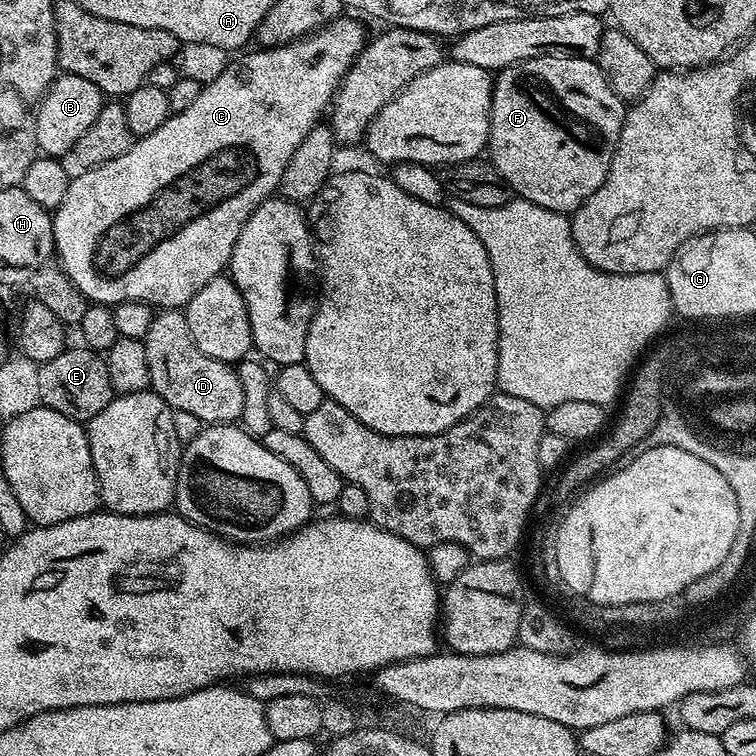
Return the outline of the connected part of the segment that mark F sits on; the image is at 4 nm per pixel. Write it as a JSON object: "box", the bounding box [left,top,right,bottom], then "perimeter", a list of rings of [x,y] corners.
{"box":[487,58,626,214],"perimeter":[[[530,58],[523,60],[520,64],[511,64],[509,68],[501,68],[495,73],[492,82],[492,105],[490,106],[490,134],[488,135],[487,155],[490,163],[496,167],[496,173],[501,176],[504,183],[519,199],[529,200],[538,206],[546,206],[546,210],[571,214],[606,182],[606,174],[610,170],[610,162],[614,158],[614,150],[618,146],[618,138],[622,134],[624,125],[624,114],[626,111],[625,101],[620,99],[618,94],[608,85],[608,79],[602,74],[599,64],[595,59],[586,58]]]}

